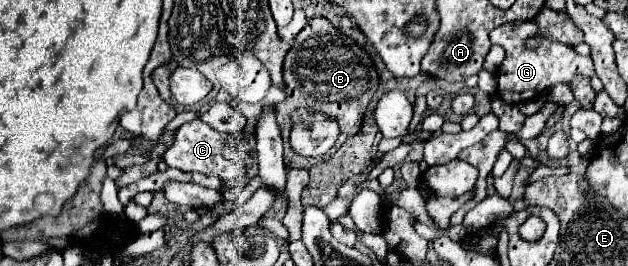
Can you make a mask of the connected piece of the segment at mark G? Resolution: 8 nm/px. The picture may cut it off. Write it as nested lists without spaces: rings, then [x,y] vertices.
[[[533,20],[507,23],[491,31],[491,43],[497,43],[505,49],[505,61],[501,63],[501,81],[497,91],[503,103],[515,105],[515,103],[529,101],[557,83],[569,83],[575,73],[585,73],[589,77],[593,75],[591,57],[577,55],[567,45],[561,45],[555,41],[543,41],[537,49],[527,49],[523,41],[525,37],[531,37],[535,31],[537,31],[537,24]]]

